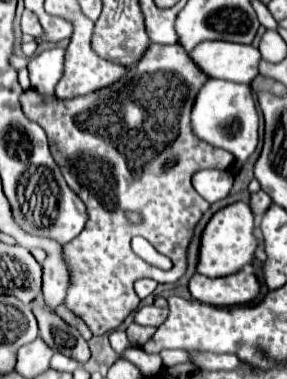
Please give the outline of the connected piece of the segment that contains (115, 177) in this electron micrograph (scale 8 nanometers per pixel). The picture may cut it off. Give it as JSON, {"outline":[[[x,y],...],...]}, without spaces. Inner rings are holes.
{"outline":[[[150,44],[142,60],[134,68],[130,68],[122,80],[100,92],[74,100],[54,98],[54,102],[46,102],[34,90],[26,90],[22,94],[22,108],[26,116],[46,130],[54,160],[60,164],[68,186],[78,194],[88,210],[86,228],[76,240],[64,246],[64,258],[70,266],[66,306],[88,324],[94,336],[116,330],[135,311],[141,301],[134,291],[134,282],[138,278],[154,278],[160,284],[168,284],[178,282],[186,274],[186,250],[194,236],[196,224],[210,207],[194,190],[192,174],[204,168],[228,170],[236,162],[230,152],[210,146],[208,142],[202,142],[192,134],[190,110],[194,106],[198,90],[206,80],[210,80],[210,76],[194,64],[194,60],[186,50],[182,50],[182,46]],[[126,210],[140,212],[144,216],[142,224],[130,224],[124,216]],[[136,234],[144,236],[160,254],[168,256],[174,266],[170,270],[160,270],[138,258],[130,248],[130,240]]]}

